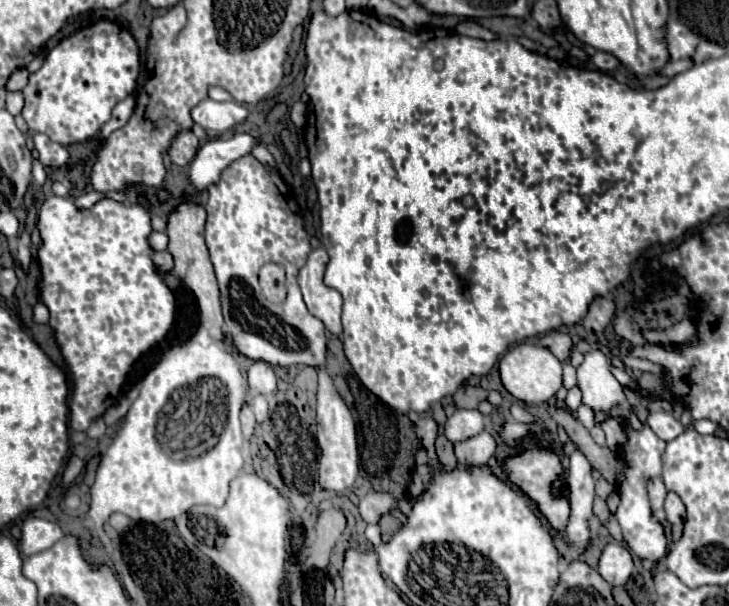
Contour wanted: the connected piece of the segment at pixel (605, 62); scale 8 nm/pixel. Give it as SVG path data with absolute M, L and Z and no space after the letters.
M597 51L595 55L593 55L593 63L595 63L595 67L599 69L599 71L613 71L617 65L619 65L619 61L613 57L613 55L609 55L609 53L603 53L603 51Z

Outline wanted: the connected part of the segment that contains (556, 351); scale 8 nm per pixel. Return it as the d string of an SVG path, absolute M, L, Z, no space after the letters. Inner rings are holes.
M553 331L553 333L543 335L539 339L539 345L553 351L553 355L557 355L557 359L561 359L561 361L569 359L569 353L571 353L571 347L573 347L571 337L567 333L561 333L561 331Z

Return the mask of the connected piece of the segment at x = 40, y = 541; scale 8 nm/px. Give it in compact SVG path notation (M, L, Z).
M27 517L23 521L21 531L23 531L21 551L25 555L35 555L35 553L47 551L63 537L63 531L57 523L47 521L47 519L39 519L39 517Z

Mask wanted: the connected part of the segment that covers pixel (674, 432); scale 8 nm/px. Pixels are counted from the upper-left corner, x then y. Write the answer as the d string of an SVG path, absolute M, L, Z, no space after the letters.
M649 411L649 419L647 425L655 431L657 437L661 437L663 441L673 441L675 437L679 437L685 429L683 425L667 411Z

